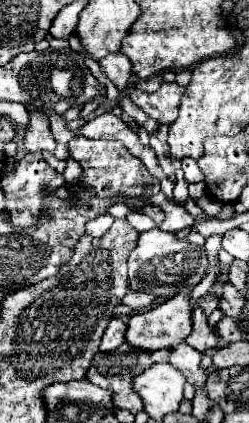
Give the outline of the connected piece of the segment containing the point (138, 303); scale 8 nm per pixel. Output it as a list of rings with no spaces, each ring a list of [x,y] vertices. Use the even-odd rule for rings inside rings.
[[[128,293],[126,297],[123,298],[122,303],[124,305],[128,305],[128,307],[132,307],[134,311],[142,311],[142,309],[146,309],[148,305],[152,305],[154,303],[154,295],[144,295],[144,293]]]

